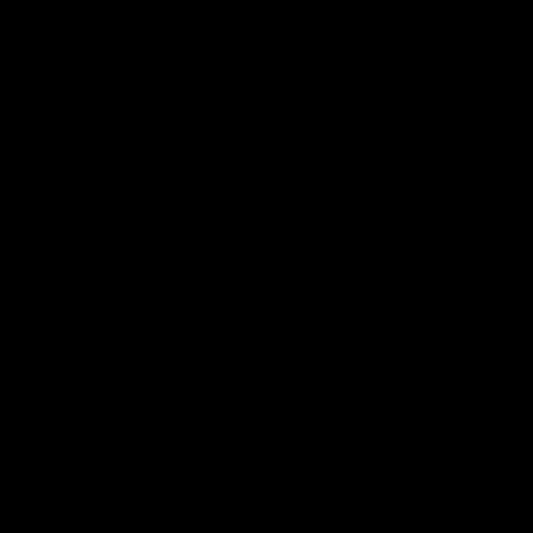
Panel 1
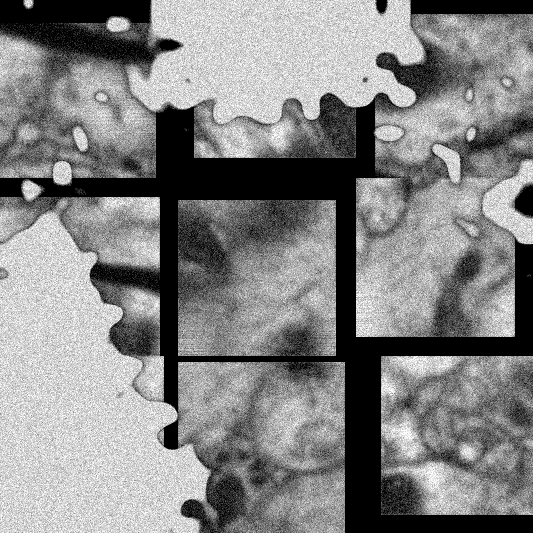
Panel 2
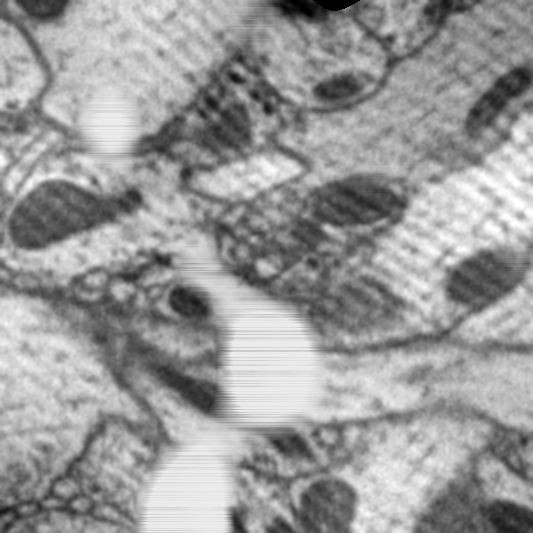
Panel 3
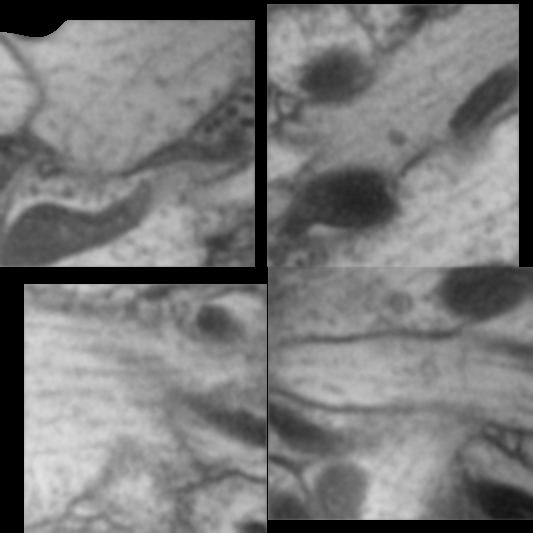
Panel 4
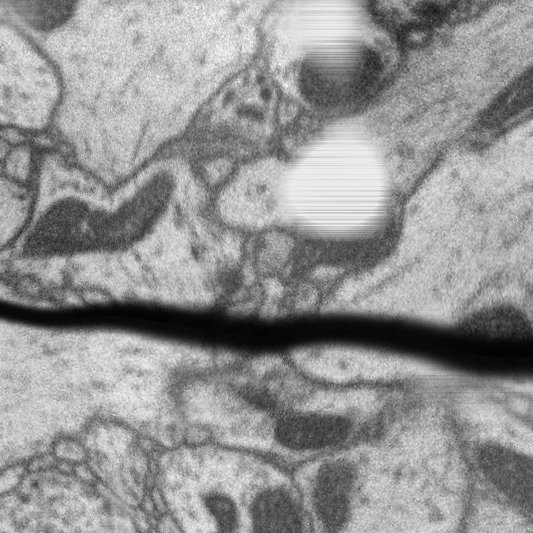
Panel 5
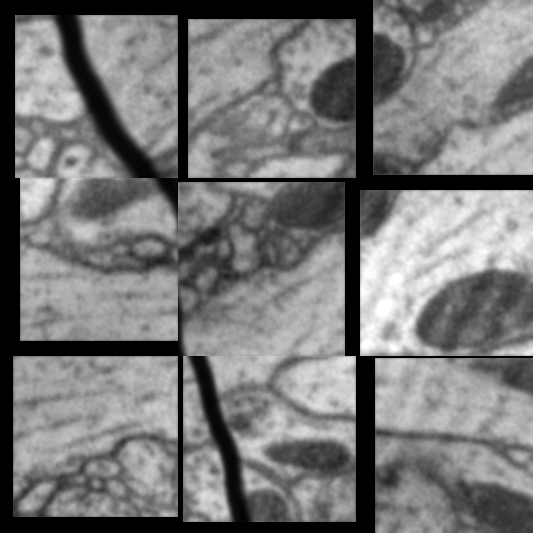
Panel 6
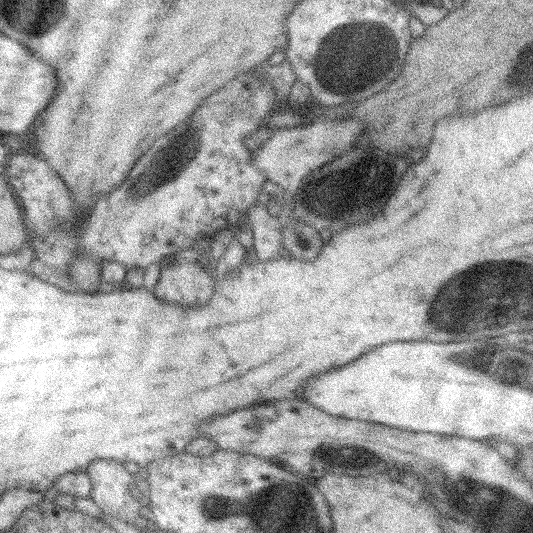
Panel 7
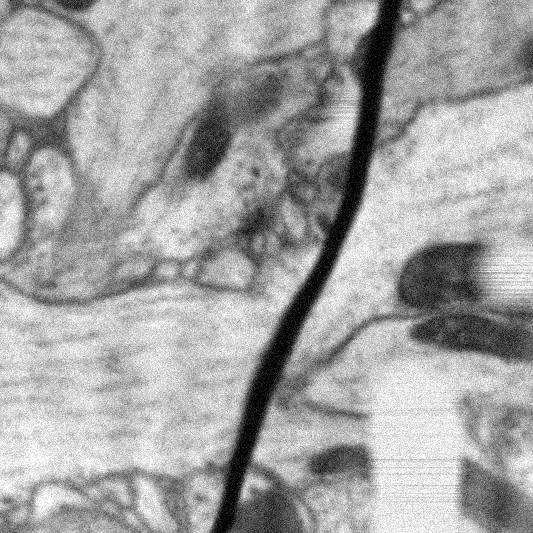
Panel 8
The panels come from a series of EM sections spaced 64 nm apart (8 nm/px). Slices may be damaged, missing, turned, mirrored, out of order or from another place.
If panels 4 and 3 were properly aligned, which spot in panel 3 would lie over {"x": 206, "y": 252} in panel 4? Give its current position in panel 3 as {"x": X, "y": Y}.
{"x": 215, "y": 237}

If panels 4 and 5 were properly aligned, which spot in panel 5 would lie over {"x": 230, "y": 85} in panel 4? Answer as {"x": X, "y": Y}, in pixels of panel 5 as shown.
{"x": 232, "y": 63}

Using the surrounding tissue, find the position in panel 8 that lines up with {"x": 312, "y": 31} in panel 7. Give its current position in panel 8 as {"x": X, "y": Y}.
{"x": 349, "y": 30}

